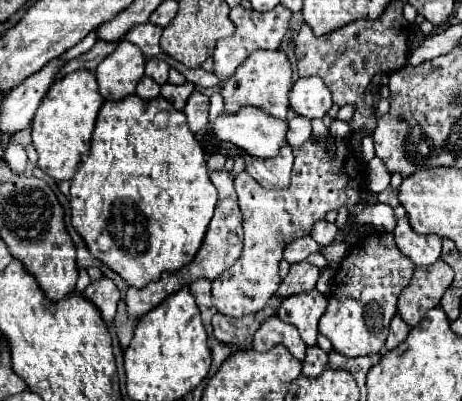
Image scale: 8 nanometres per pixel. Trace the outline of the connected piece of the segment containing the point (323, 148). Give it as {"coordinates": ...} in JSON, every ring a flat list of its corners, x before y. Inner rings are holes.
{"coordinates":[[310,136,306,144,294,148,294,182,286,190,266,190,246,172,234,180,234,190,244,216,244,246,238,262,212,282,212,302,226,316,246,316,262,310,280,286,280,262,284,248,302,236,308,236,318,220,330,210,346,208,350,214,360,200,362,172,354,152,344,138]]}

